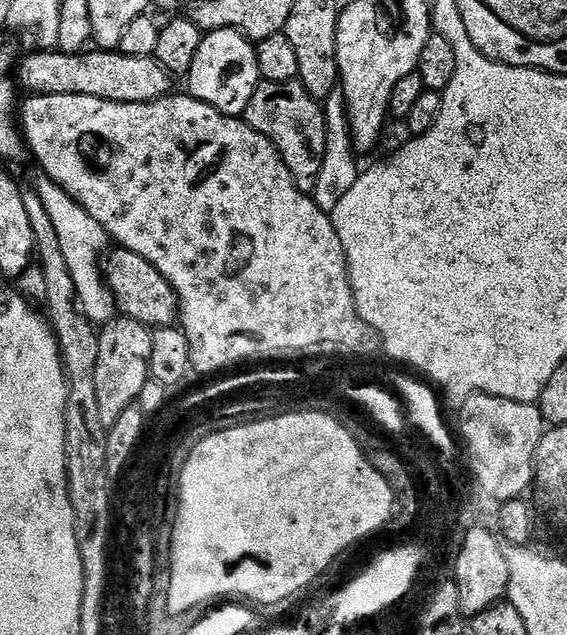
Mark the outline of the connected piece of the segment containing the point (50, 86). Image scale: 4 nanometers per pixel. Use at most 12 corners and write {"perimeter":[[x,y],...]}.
{"perimeter":[[42,48],[16,66],[35,94],[136,104],[165,98],[154,57]]}

